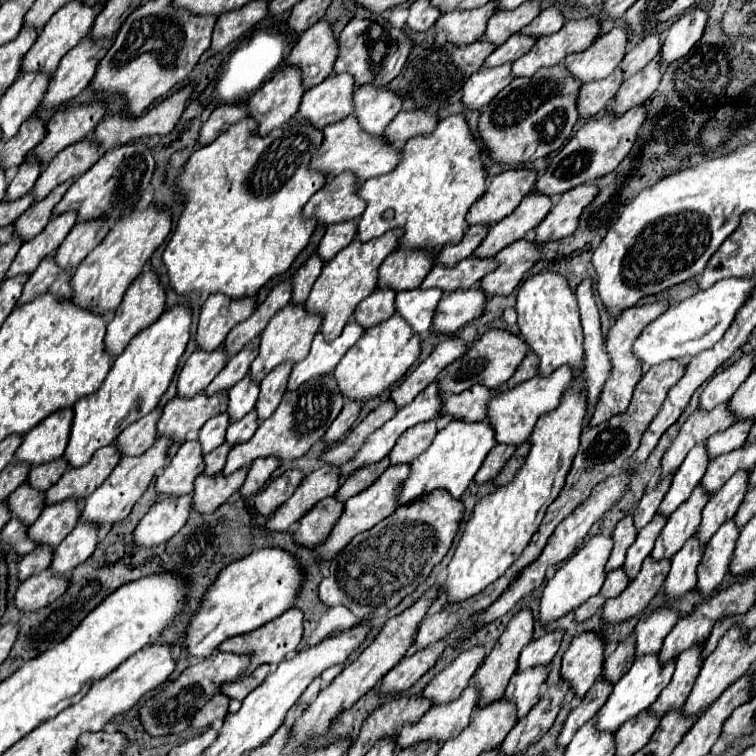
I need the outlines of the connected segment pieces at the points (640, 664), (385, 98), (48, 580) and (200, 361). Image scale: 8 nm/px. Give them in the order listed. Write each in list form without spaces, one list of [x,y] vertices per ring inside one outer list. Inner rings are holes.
[[[641,656],[639,660],[635,660],[633,666],[629,668],[629,672],[625,672],[623,678],[615,684],[615,688],[609,694],[607,702],[603,704],[603,708],[597,712],[597,716],[595,716],[597,730],[601,730],[601,732],[615,732],[627,718],[633,718],[641,710],[647,710],[657,700],[659,692],[671,680],[673,668],[675,668],[675,662],[667,664],[667,668],[659,668],[657,656]]]
[[[363,86],[353,92],[355,118],[363,132],[371,136],[381,136],[387,124],[399,114],[399,98],[387,88]]]
[[[43,570],[39,576],[31,576],[19,584],[15,592],[15,608],[19,612],[37,612],[43,606],[55,602],[69,586],[69,576],[51,576]]]
[[[219,346],[213,352],[195,350],[179,372],[177,396],[193,398],[195,394],[203,392],[209,386],[209,382],[223,370],[225,362],[227,362],[227,358],[223,354],[223,346]]]

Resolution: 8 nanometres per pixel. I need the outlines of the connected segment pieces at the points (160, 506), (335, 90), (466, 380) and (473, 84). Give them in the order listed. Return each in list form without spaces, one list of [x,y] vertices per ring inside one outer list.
[[[181,496],[179,500],[161,498],[151,506],[151,510],[141,518],[133,532],[133,542],[139,548],[153,548],[157,544],[173,538],[185,524],[191,512],[191,496]]]
[[[329,76],[319,86],[307,90],[301,98],[299,116],[307,120],[315,128],[325,128],[349,116],[351,108],[351,92],[355,90],[355,82],[351,76]]]
[[[491,328],[489,332],[485,332],[479,340],[475,340],[471,344],[471,348],[467,350],[465,356],[461,356],[459,360],[455,360],[453,364],[449,364],[441,378],[439,378],[439,390],[443,396],[447,394],[459,394],[467,388],[471,388],[473,384],[481,382],[489,388],[501,388],[517,370],[517,366],[523,362],[523,358],[529,352],[529,344],[525,342],[525,338],[511,334],[503,328]]]
[[[511,64],[489,68],[489,70],[479,70],[475,72],[461,88],[461,104],[467,110],[481,110],[487,106],[497,92],[501,92],[509,82],[513,80],[511,76]]]

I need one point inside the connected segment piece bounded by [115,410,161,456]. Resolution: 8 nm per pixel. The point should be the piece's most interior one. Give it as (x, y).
(135, 439)

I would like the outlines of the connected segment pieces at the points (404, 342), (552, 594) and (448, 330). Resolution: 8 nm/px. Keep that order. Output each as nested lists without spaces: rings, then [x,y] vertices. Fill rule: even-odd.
[[[393,314],[383,324],[369,328],[365,336],[359,338],[359,344],[355,344],[355,348],[351,348],[347,356],[343,356],[343,360],[339,362],[339,368],[335,368],[333,372],[339,392],[343,394],[343,398],[353,400],[353,402],[373,400],[405,376],[405,372],[417,360],[419,352],[421,352],[419,336],[415,336],[411,328],[407,328],[401,316]]]
[[[599,534],[593,536],[591,540],[585,542],[585,546],[581,546],[559,570],[557,574],[547,580],[547,586],[543,590],[541,596],[541,626],[547,626],[559,618],[563,618],[565,614],[577,610],[581,604],[585,604],[591,596],[595,596],[605,580],[605,562],[609,558],[609,552],[613,548],[611,542],[611,534]]]
[[[479,286],[469,290],[457,290],[453,294],[443,294],[441,302],[437,304],[433,316],[433,334],[457,334],[461,326],[481,316],[487,298]]]

